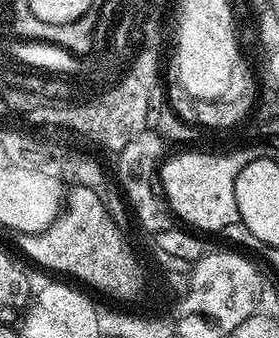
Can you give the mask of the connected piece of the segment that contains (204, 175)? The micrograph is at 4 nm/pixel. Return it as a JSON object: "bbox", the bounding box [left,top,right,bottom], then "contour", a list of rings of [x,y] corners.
{"bbox":[159,152,255,233],"contour":[[[179,152],[176,156],[168,155],[164,159],[159,170],[159,184],[162,195],[170,205],[170,210],[178,219],[183,219],[184,225],[192,224],[203,232],[222,233],[231,224],[240,223],[239,211],[237,210],[237,174],[245,170],[245,166],[251,162],[251,156],[255,152],[247,152],[247,156],[230,156],[219,152]]]}

